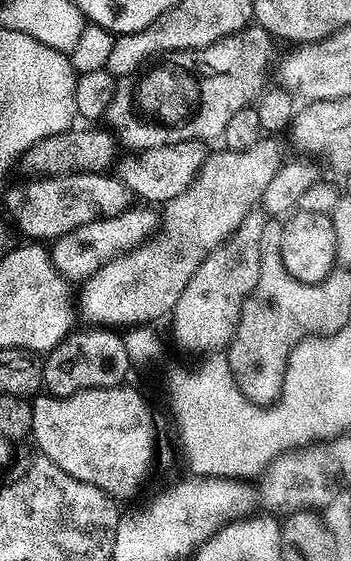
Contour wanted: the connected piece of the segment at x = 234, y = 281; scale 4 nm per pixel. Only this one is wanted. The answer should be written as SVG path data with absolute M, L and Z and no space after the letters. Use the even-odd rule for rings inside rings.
M258 213L247 215L245 221L214 250L185 284L185 292L169 315L171 334L183 350L198 356L226 351L230 346L241 316L241 308L257 284L259 271L259 240L264 219Z

